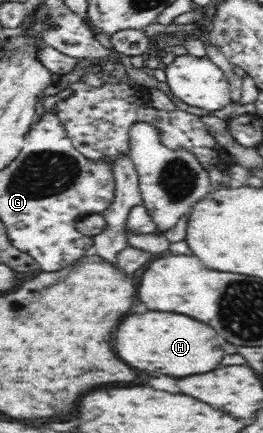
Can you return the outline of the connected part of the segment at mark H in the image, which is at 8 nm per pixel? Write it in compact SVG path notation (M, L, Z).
M152 309L124 317L114 335L114 349L122 361L142 371L160 371L174 377L216 369L224 357L220 347L222 339L210 325L182 313L158 313Z

